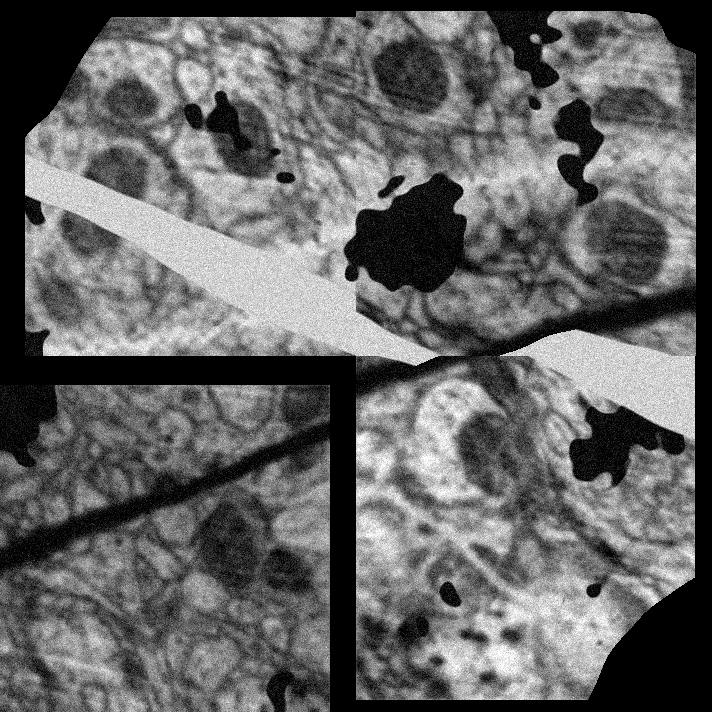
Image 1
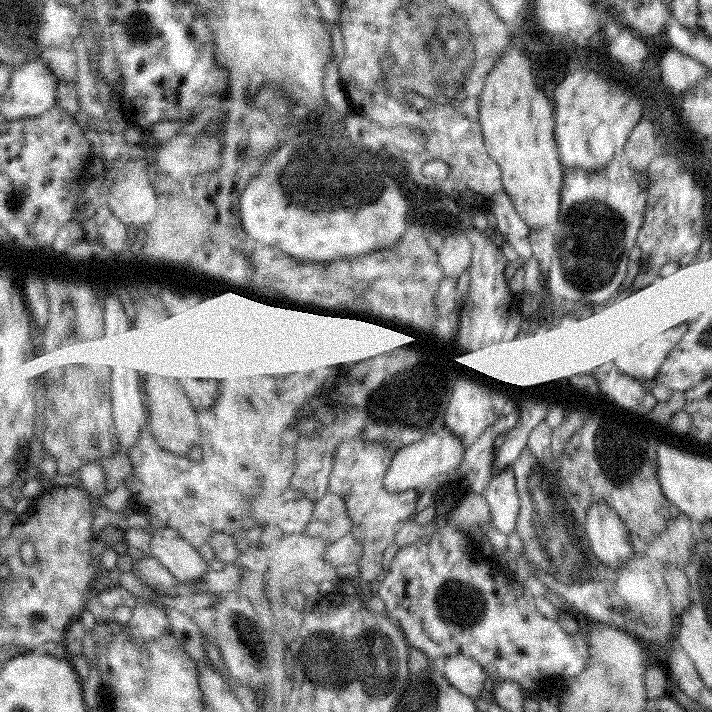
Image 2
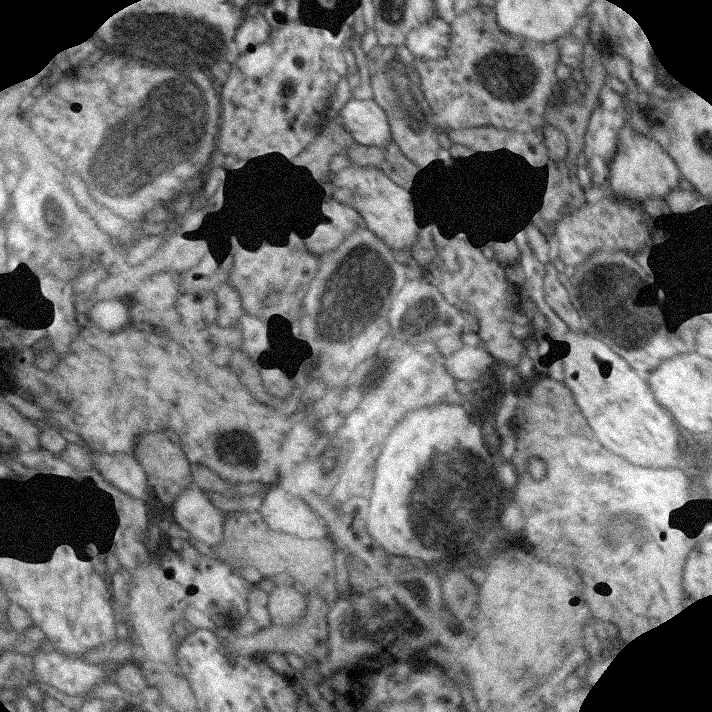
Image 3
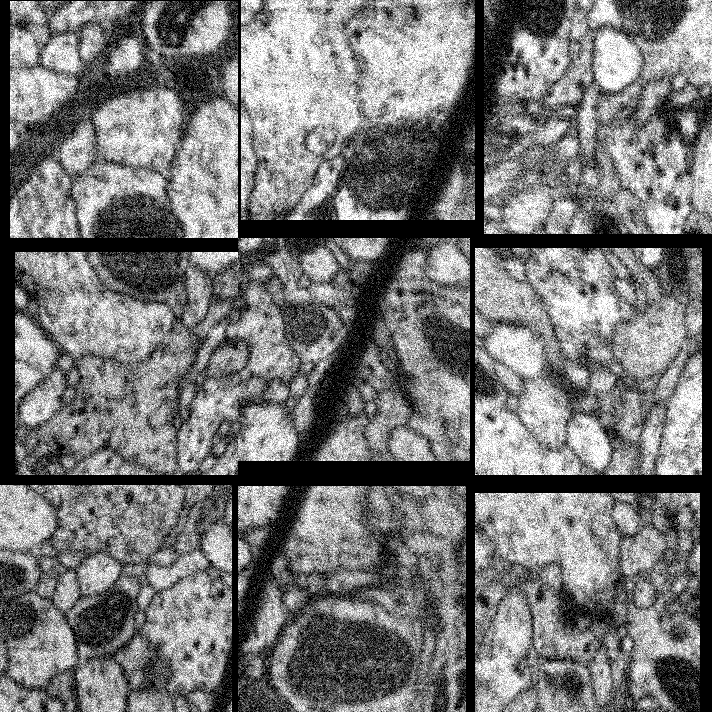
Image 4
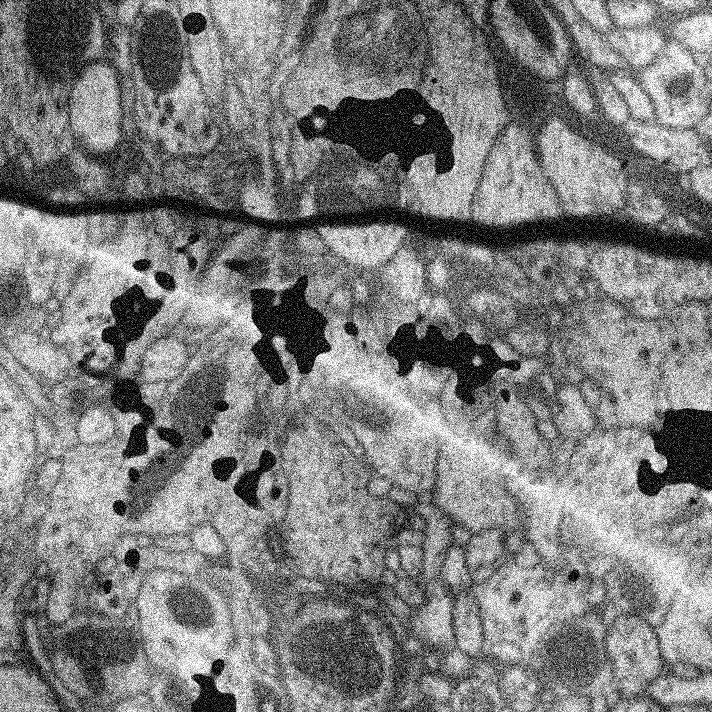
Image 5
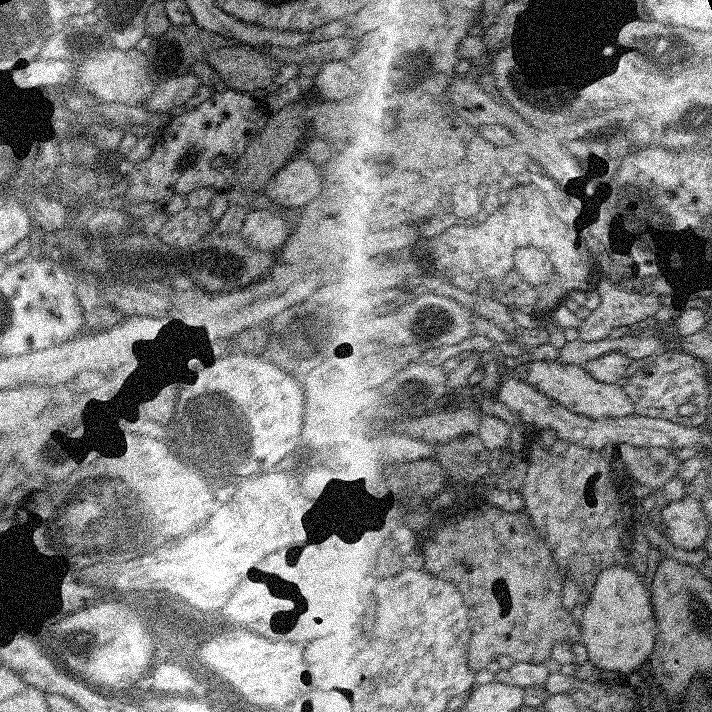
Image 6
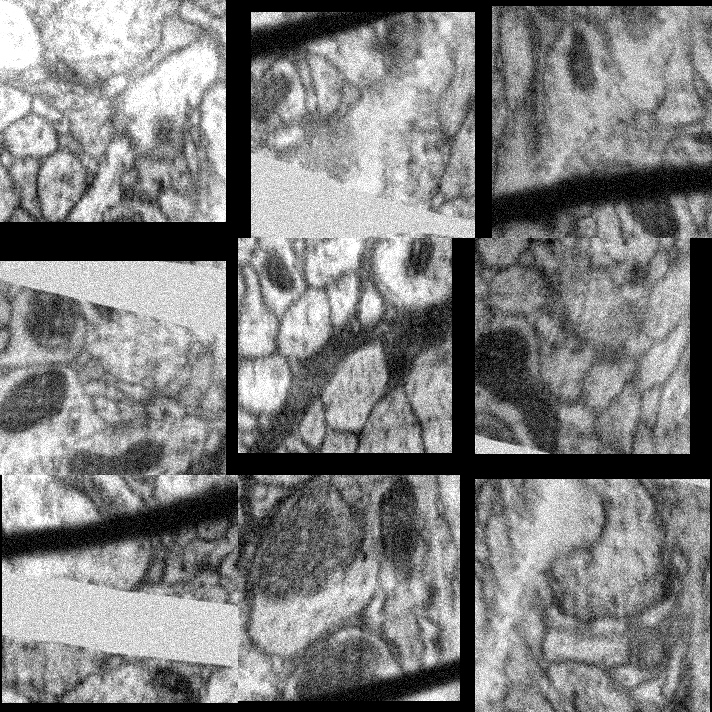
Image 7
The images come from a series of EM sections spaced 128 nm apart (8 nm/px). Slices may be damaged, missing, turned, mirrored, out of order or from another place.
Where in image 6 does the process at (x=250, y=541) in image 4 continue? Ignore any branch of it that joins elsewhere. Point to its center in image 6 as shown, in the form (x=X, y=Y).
(x=618, y=307)

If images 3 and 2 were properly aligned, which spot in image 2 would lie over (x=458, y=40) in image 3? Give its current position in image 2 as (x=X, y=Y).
(x=626, y=519)

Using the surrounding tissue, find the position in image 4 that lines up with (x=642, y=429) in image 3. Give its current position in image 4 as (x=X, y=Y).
(x=215, y=123)

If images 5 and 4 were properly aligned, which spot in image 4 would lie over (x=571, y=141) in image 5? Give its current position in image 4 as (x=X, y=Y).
(x=154, y=108)

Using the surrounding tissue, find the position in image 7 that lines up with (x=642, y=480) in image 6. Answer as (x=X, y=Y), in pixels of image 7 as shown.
(x=91, y=101)

